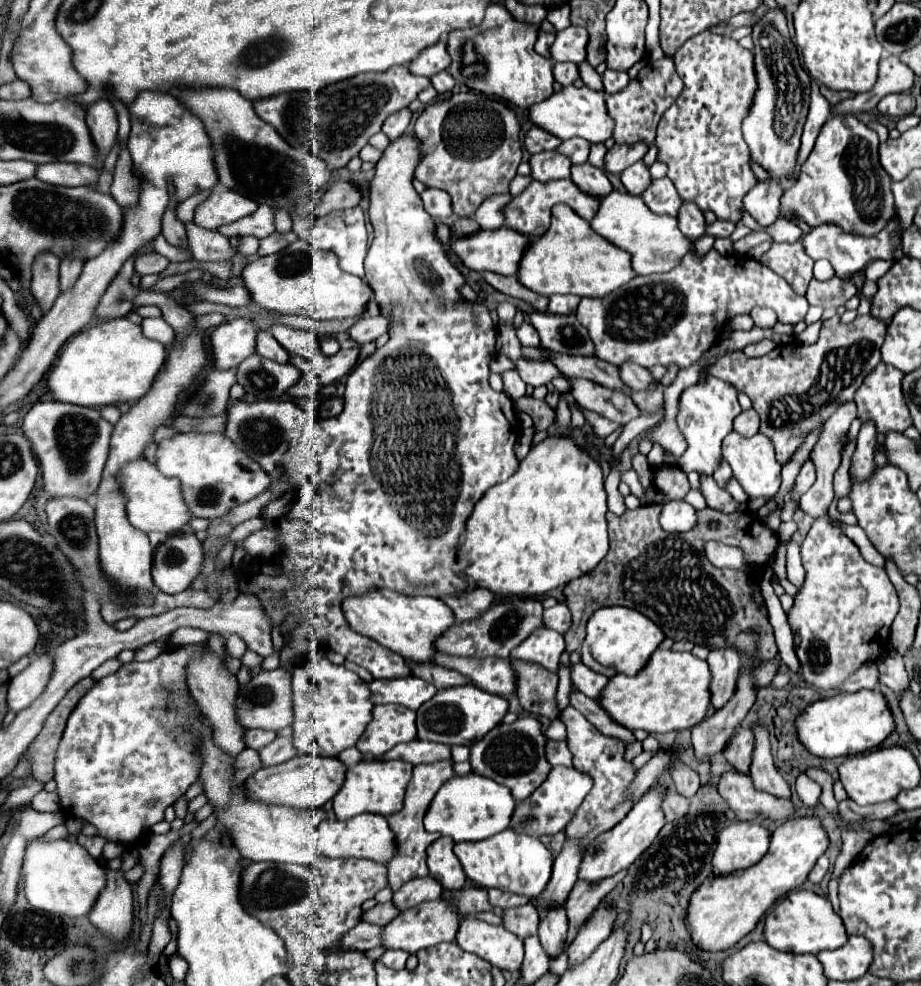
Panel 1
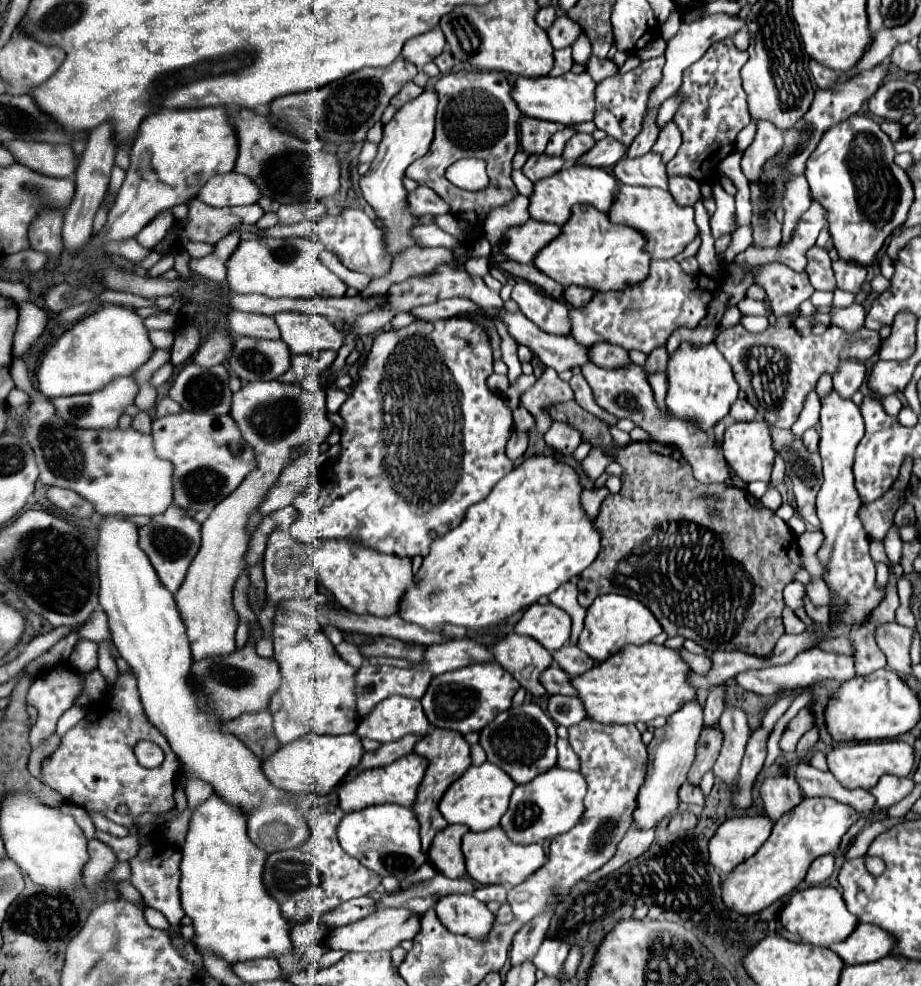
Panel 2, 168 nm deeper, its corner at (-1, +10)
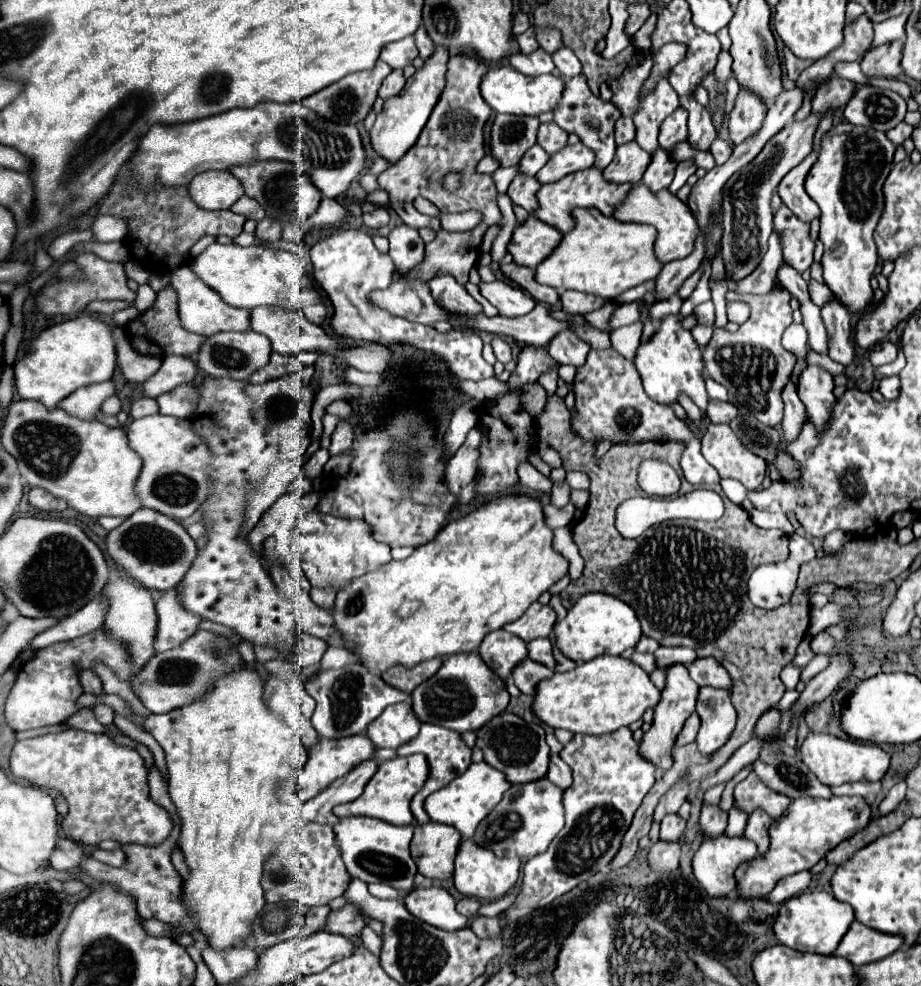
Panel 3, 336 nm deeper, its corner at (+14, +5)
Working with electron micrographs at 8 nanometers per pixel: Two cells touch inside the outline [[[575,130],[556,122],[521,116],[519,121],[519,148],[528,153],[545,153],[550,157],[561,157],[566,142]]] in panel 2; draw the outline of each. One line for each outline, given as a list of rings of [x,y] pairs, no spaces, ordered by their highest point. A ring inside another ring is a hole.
[[[521,116],[519,121],[519,148],[529,156],[542,154],[547,143],[556,131],[561,131],[565,125],[556,122]]]
[[[565,126],[561,131],[556,131],[556,134],[549,139],[544,153],[550,157],[561,157],[565,150],[566,142],[574,134],[575,130],[569,129],[569,126]]]

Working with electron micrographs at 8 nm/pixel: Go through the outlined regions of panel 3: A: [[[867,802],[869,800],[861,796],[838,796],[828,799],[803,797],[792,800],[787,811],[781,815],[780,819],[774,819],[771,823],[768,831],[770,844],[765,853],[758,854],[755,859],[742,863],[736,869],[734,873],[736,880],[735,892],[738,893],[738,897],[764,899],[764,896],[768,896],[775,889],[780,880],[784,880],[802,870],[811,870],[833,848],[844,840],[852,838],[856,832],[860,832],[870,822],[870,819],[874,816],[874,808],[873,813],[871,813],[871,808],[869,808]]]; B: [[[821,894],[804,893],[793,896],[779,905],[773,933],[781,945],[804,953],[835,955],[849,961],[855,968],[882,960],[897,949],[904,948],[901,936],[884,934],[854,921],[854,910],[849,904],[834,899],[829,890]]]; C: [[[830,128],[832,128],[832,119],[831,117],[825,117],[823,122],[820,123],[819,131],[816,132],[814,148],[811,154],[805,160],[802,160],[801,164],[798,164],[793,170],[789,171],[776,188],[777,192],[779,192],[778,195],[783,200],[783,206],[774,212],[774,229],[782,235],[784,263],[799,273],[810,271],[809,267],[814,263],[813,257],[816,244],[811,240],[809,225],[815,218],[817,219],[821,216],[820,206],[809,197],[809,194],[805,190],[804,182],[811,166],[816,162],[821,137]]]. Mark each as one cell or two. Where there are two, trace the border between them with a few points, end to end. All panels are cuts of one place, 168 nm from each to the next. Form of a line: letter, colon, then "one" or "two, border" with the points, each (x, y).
A: one
B: two, border (853, 920), (842, 937), (832, 954)
C: two, border (783, 205), (796, 217), (808, 225)

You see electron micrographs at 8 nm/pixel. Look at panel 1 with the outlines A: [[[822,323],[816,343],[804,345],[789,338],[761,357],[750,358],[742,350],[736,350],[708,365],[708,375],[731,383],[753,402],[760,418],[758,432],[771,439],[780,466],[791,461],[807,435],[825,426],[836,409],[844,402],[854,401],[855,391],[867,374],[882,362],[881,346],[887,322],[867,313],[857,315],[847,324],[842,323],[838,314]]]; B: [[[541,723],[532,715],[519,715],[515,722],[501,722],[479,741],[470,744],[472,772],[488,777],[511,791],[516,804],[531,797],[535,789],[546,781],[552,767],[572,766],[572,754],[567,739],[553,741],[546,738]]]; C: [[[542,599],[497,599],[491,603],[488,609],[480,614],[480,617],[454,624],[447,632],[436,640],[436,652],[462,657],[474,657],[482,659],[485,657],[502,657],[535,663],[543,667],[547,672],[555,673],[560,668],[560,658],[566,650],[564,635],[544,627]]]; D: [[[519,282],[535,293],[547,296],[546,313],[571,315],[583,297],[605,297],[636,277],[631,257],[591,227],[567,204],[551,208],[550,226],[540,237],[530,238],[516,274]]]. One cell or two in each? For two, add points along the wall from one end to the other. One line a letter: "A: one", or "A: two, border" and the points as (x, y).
A: one
B: two, border (546, 738), (545, 758), (552, 766)
C: two, border (543, 627), (533, 630), (515, 646), (510, 651), (510, 657)
D: two, border (547, 296), (554, 293), (572, 293), (581, 298)

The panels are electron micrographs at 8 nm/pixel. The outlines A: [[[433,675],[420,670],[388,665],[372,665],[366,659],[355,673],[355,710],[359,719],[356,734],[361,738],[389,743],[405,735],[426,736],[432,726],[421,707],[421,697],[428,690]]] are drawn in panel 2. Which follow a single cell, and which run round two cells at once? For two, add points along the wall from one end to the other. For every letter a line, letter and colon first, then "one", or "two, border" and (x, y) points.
A: two, border (420, 700), (404, 697), (399, 694), (387, 696), (363, 719), (359, 720)

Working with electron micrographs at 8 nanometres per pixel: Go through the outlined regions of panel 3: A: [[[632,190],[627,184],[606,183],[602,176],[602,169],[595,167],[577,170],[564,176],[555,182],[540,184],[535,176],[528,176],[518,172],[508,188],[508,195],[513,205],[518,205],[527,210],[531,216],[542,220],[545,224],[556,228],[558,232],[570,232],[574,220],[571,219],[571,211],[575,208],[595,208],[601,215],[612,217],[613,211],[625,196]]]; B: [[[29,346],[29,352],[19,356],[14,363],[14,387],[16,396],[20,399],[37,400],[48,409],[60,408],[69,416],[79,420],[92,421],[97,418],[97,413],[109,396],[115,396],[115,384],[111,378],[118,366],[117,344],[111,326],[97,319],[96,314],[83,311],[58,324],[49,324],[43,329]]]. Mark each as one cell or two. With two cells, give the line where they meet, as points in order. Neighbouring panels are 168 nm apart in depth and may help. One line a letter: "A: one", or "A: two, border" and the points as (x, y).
A: two, border (542, 185), (535, 194), (537, 206), (529, 212)
B: two, border (110, 379), (89, 383), (77, 388), (71, 394), (61, 399), (56, 404), (57, 406)

